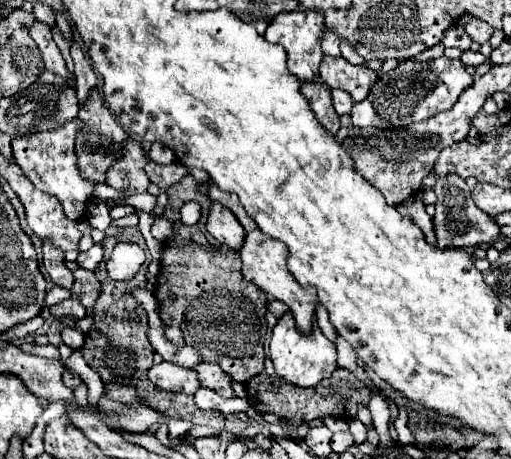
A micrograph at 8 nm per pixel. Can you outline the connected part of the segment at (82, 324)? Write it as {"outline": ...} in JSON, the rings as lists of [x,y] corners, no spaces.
{"outline":[[[76,269],[74,271],[74,285],[70,291],[72,291],[72,297],[78,297],[87,308],[86,319],[82,319],[74,325],[74,329],[78,329],[80,333],[86,333],[92,325],[92,310],[100,293],[100,281],[96,279],[96,275],[92,271]]]}

